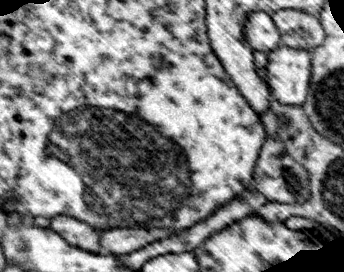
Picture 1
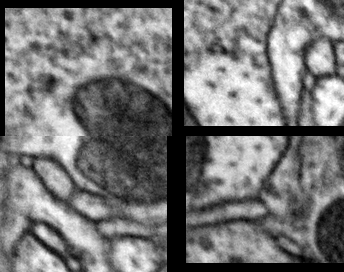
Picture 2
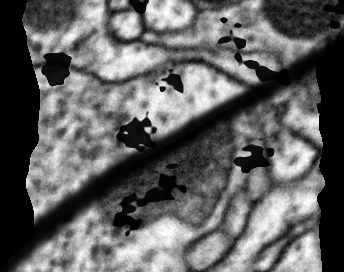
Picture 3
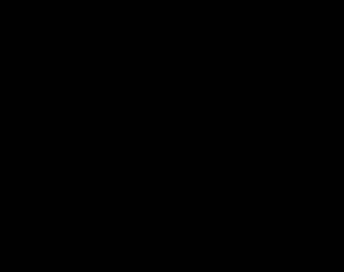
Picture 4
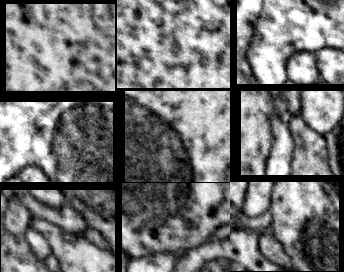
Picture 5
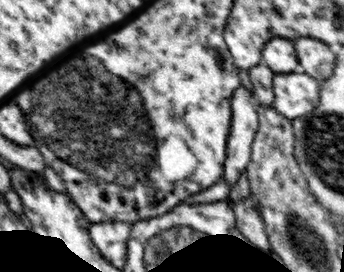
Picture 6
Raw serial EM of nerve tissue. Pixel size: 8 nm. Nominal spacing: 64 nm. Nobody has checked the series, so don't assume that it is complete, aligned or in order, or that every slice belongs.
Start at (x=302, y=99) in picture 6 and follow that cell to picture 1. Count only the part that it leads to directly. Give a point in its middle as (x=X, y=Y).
(x=287, y=71)

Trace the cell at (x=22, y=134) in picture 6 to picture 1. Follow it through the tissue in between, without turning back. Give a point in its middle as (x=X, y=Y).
(x=77, y=234)

